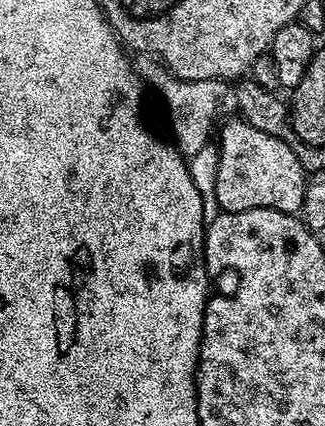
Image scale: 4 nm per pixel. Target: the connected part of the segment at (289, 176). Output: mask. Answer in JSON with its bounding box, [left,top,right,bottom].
[216,120,308,214]

